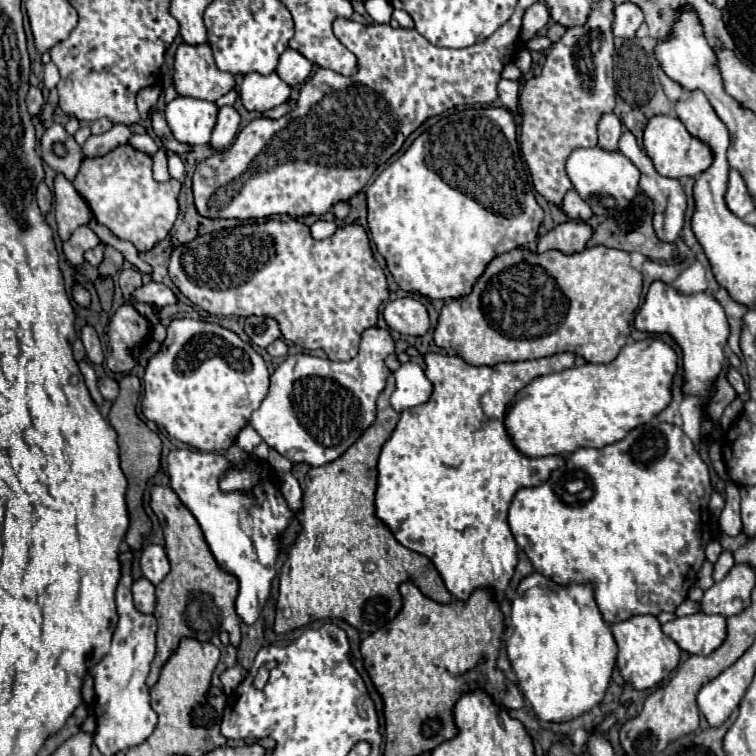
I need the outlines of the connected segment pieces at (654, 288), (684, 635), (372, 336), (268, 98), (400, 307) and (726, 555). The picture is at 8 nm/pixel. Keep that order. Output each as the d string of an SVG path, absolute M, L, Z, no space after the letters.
M653 282L645 304L635 316L635 328L647 334L669 334L683 352L683 384L681 392L685 396L699 396L707 400L715 388L715 380L723 370L725 346L729 336L729 324L721 304L707 292L681 296L671 286L663 282Z
M703 612L675 618L663 624L663 632L689 654L711 654L727 636L727 622L723 616L709 616Z
M369 328L363 332L359 354L349 362L333 362L329 358L317 358L311 354L287 356L287 360L271 374L271 390L261 406L253 412L251 426L259 432L269 448L275 448L291 462L321 466L339 458L375 420L375 400L385 388L387 376L391 374L385 366L385 358L389 354L393 354L391 334L381 328Z
M255 72L245 76L239 96L249 112L267 112L289 98L291 88L273 72L269 76L257 76Z
M399 298L387 302L383 318L391 330L403 336L425 336L431 328L427 308L413 298Z
M723 552L721 556L719 556L719 560L715 562L715 568L713 568L713 580L715 582L719 582L719 580L723 580L727 574L729 574L729 570L733 568L733 554L731 552Z

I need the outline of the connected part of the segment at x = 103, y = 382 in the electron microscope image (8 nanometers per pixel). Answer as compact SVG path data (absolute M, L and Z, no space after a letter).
M105 376L105 378L99 380L99 390L101 390L101 394L103 394L105 400L113 402L117 398L117 394L119 394L119 384L113 378Z

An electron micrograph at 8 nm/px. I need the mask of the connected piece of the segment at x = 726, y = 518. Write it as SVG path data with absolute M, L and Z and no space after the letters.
M735 484L727 486L725 508L719 518L719 526L727 536L737 536L743 532L743 522L739 516L739 488Z

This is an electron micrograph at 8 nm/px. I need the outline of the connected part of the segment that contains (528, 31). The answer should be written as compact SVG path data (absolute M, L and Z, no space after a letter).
M541 2L533 4L533 6L525 12L525 16L523 16L523 26L521 26L521 34L519 34L521 44L525 46L535 34L539 34L539 30L547 24L547 20L549 20L549 10L547 10L547 6L541 4Z

